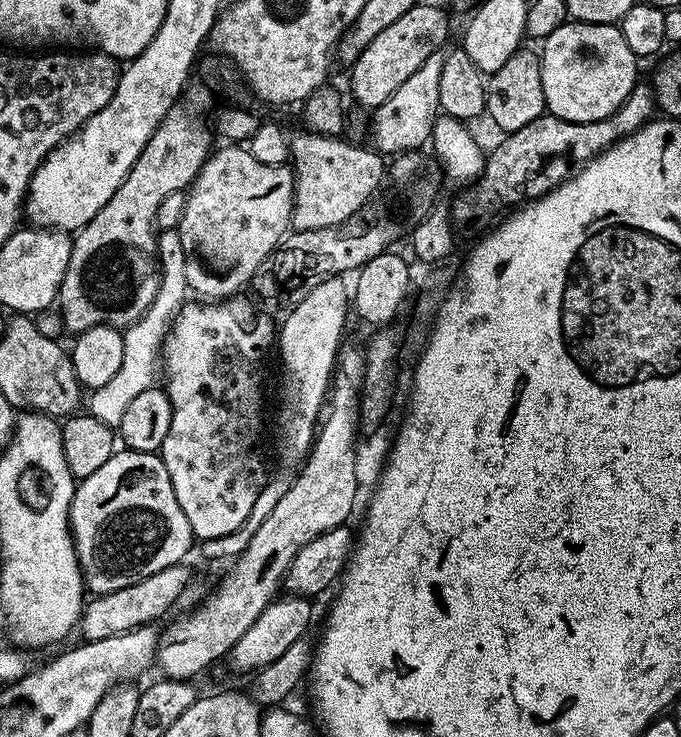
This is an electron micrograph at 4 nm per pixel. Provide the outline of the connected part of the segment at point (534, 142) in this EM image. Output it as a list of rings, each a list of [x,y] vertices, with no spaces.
[[[637,83],[632,89],[632,95],[626,98],[626,102],[614,114],[602,118],[598,122],[566,122],[562,118],[551,114],[545,114],[534,118],[534,122],[526,122],[522,130],[514,130],[503,137],[504,141],[493,152],[487,153],[484,168],[480,175],[471,182],[463,185],[460,192],[453,200],[450,200],[450,219],[457,229],[480,228],[483,229],[495,212],[500,211],[506,204],[519,205],[529,198],[544,196],[559,186],[563,180],[568,179],[574,172],[579,172],[585,164],[589,164],[598,154],[602,154],[614,142],[618,142],[623,136],[630,135],[638,130],[654,116],[654,97],[652,89],[647,83]]]

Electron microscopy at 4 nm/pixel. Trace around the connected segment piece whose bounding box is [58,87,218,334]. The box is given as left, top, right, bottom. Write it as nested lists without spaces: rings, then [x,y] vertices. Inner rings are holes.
[[[206,88],[185,89],[180,102],[175,103],[164,118],[153,130],[153,136],[146,142],[134,162],[133,168],[126,174],[121,185],[114,190],[113,197],[98,210],[98,214],[90,219],[80,231],[75,233],[72,242],[72,253],[68,267],[64,269],[58,280],[58,313],[63,320],[63,327],[72,334],[90,330],[94,326],[108,324],[111,327],[125,329],[139,319],[154,302],[154,294],[158,294],[160,285],[160,269],[156,258],[156,215],[158,206],[166,199],[166,194],[174,194],[187,189],[202,166],[208,161],[218,136],[209,127],[202,128],[202,114],[212,104],[212,94]]]

